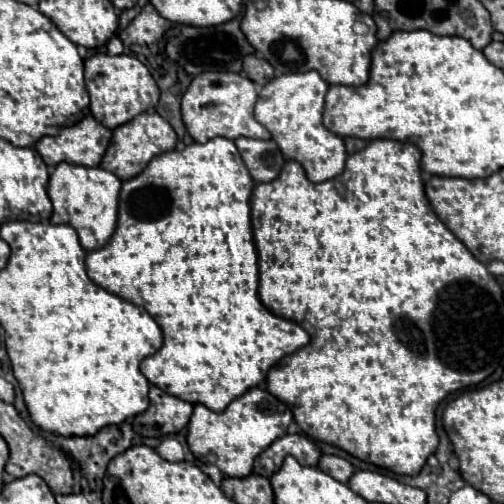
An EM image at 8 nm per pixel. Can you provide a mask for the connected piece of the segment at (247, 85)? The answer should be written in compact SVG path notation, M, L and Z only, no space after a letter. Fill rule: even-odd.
M208 71L192 79L188 91L182 97L182 121L194 141L204 143L212 137L252 137L252 139L270 139L266 127L254 119L254 103L258 99L256 85L248 77L226 71Z

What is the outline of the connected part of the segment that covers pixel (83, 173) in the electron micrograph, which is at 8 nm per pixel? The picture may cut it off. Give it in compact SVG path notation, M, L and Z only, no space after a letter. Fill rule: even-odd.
M60 163L54 167L54 171L48 179L48 197L54 205L50 221L72 225L78 233L80 245L86 251L100 249L110 241L110 237L116 229L120 187L122 187L122 181L106 169Z

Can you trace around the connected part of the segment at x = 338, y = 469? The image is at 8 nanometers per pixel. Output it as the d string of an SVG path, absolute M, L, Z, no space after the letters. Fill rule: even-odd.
M322 455L318 461L318 467L324 469L324 473L332 473L332 477L336 477L336 481L344 481L344 483L348 483L348 479L354 473L352 463L348 463L346 459L342 459L338 455Z

